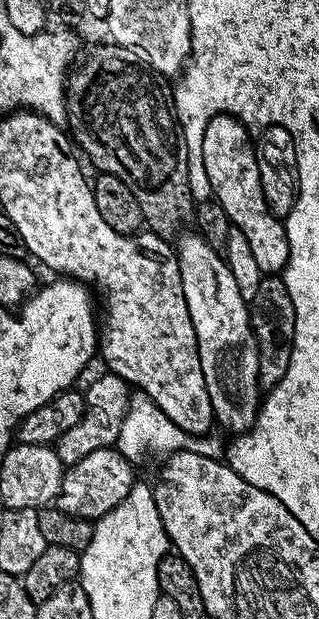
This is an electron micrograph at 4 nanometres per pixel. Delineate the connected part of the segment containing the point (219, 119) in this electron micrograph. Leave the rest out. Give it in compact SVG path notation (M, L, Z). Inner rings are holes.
M232 115L214 116L210 124L206 124L206 132L202 136L202 164L210 180L212 198L222 204L232 225L246 236L261 275L276 276L288 263L290 244L283 221L268 210L262 192L262 180L258 176L258 150L254 138L248 134L251 134L249 127Z

